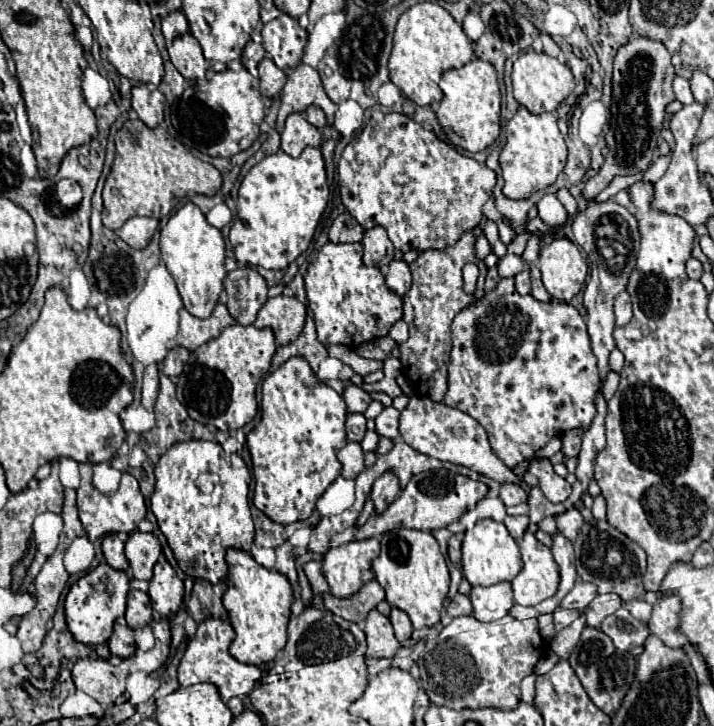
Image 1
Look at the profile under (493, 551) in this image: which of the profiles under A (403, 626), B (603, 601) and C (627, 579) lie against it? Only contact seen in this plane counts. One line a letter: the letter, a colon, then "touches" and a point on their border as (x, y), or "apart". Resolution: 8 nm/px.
A: apart
B: apart
C: apart

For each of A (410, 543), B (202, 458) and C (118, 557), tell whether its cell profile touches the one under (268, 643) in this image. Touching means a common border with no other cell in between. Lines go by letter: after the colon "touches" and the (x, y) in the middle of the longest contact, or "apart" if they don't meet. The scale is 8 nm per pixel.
A: apart
B: touches (226, 561)
C: apart

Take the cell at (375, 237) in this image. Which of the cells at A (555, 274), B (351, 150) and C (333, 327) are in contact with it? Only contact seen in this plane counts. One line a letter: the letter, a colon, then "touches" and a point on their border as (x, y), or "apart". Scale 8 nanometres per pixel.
A: apart
B: touches (386, 234)
C: touches (364, 263)

